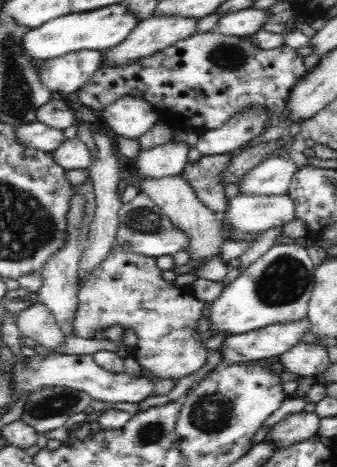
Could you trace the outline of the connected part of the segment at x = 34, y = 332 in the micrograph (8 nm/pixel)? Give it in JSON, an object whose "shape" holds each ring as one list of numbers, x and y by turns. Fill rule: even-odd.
{"shape":[[41,302,32,304,27,310,19,312,17,326,23,336,29,336,51,353,57,353,56,348,59,348,66,338,51,309]]}

